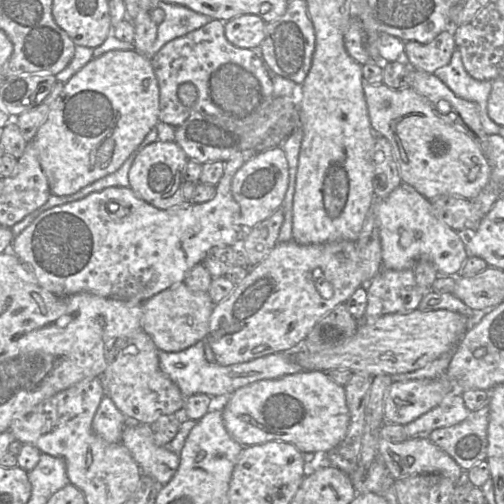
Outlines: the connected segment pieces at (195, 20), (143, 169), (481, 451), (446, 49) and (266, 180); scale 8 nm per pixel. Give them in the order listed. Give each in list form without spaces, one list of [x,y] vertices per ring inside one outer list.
[[[155,1],[155,7],[165,12],[165,19],[158,25],[157,38],[148,51],[150,58],[168,42],[185,36],[213,20],[207,15],[177,4]]]
[[[156,141],[145,147],[135,158],[128,175],[129,187],[137,197],[158,209],[170,209],[190,203],[183,197],[188,161],[187,155],[176,142]]]
[[[489,406],[470,411],[461,423],[433,430],[429,440],[445,451],[463,471],[487,460]]]
[[[453,28],[442,31],[429,43],[405,41],[404,54],[414,69],[434,73],[447,65],[456,48]]]
[[[282,147],[267,149],[246,162],[234,175],[232,195],[240,206],[240,225],[253,228],[282,207],[289,186],[289,166]]]

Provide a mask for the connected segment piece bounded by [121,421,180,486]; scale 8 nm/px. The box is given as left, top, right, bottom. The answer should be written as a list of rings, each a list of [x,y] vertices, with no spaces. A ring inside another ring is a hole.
[[[128,421],[122,431],[121,443],[129,450],[142,473],[164,486],[176,474],[180,456],[166,446],[156,445],[148,425]]]

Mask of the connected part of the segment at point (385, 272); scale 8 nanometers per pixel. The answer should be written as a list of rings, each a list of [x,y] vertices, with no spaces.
[[[382,268],[366,285],[366,291],[364,320],[375,320],[386,314],[416,310],[424,295],[417,285],[414,268]]]

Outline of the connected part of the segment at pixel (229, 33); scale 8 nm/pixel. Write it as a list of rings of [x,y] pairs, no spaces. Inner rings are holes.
[[[258,15],[238,16],[225,22],[225,37],[238,48],[259,50],[265,38],[265,26]]]

